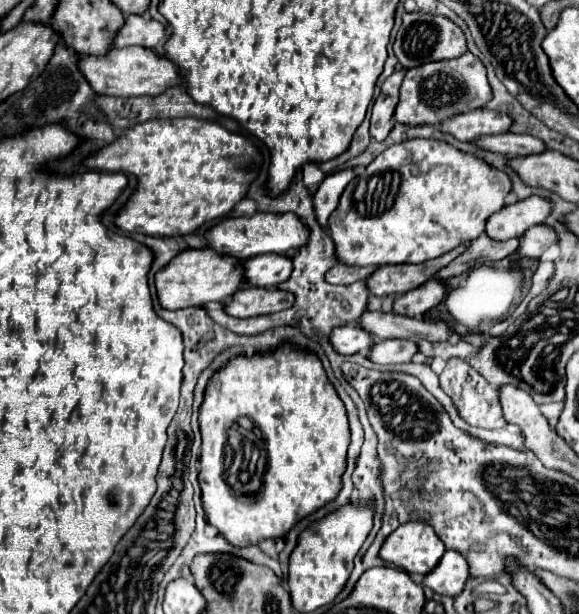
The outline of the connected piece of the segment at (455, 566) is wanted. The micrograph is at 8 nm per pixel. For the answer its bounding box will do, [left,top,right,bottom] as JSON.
[422,550,468,596]

